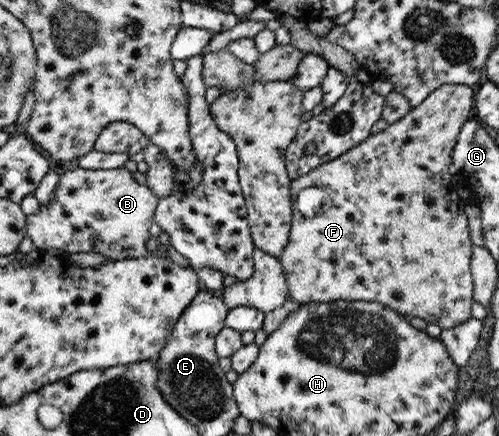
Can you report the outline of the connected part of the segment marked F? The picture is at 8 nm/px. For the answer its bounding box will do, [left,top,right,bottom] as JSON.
[277,84,473,331]

